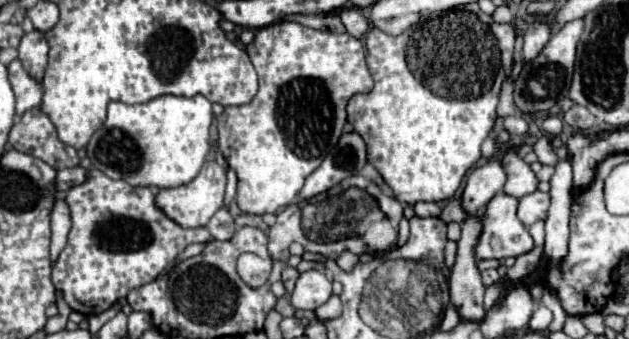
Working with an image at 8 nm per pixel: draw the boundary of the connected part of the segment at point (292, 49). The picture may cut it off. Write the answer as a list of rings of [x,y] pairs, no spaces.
[[[279,21],[275,25],[259,29],[255,41],[247,45],[247,53],[259,75],[259,91],[247,105],[225,107],[225,111],[217,117],[217,143],[229,167],[237,173],[239,209],[251,215],[279,213],[285,209],[285,205],[291,205],[297,199],[305,177],[311,175],[329,153],[329,143],[339,141],[343,125],[347,123],[347,101],[355,93],[365,93],[365,49],[363,43],[349,33],[335,35],[291,21]]]

